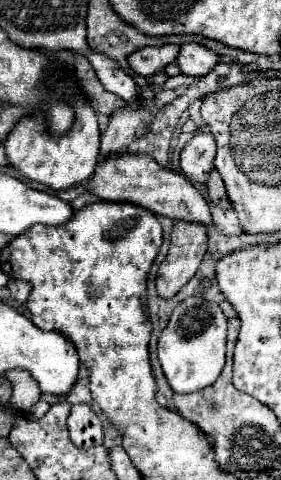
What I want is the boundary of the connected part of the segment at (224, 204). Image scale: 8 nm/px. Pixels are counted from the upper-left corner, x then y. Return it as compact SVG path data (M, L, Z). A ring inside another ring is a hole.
M216 170L210 172L210 178L208 178L208 182L206 182L206 188L208 188L208 196L210 196L210 200L212 200L214 204L218 204L218 206L224 208L224 210L232 206L232 204L228 202L228 196L226 196L224 182L222 182L222 178L220 178L220 174L218 174Z

